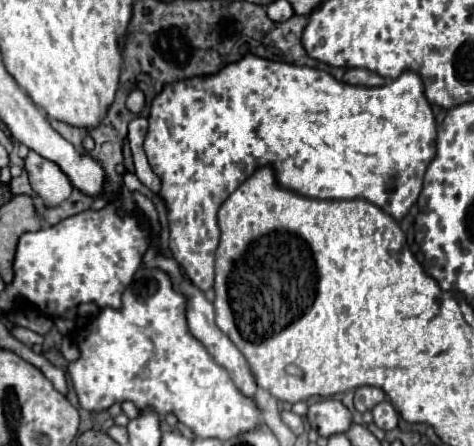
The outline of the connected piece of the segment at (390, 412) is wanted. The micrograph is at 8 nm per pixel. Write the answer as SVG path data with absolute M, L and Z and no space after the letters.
M389 400L379 402L371 412L373 412L375 424L377 424L381 430L393 430L393 428L397 428L399 416L397 416L397 412L395 412L395 408L393 408L393 404L391 404Z

